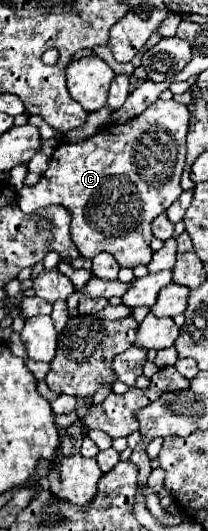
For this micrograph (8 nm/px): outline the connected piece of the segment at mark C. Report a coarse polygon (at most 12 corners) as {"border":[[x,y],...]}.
{"border":[[151,103],[61,141],[19,207],[71,211],[71,239],[151,261],[181,195],[189,111]]}

